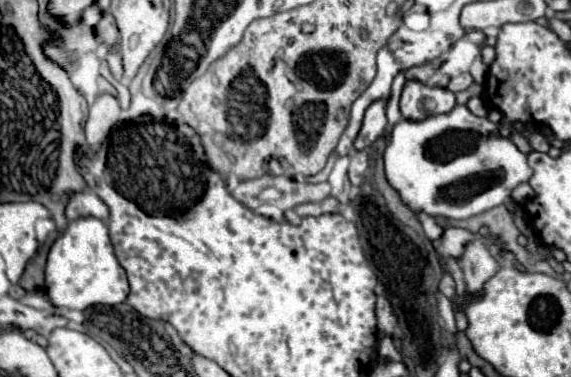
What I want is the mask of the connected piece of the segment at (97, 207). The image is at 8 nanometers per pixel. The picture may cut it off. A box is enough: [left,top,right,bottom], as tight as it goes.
[66,191,110,221]

